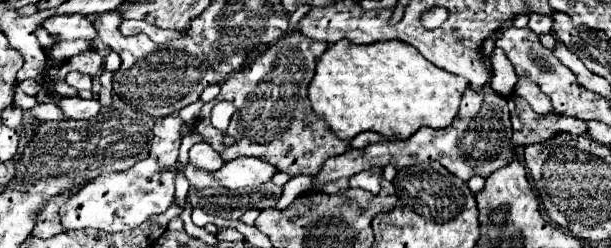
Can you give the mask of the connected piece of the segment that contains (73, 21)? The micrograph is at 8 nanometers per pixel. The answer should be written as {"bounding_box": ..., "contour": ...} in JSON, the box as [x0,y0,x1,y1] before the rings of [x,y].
{"bounding_box":[42,16,97,40],"contour":[[[51,16],[47,18],[42,26],[49,34],[57,34],[61,40],[77,40],[77,38],[85,38],[85,40],[95,40],[97,32],[93,28],[93,24],[83,18],[83,16]]]}

